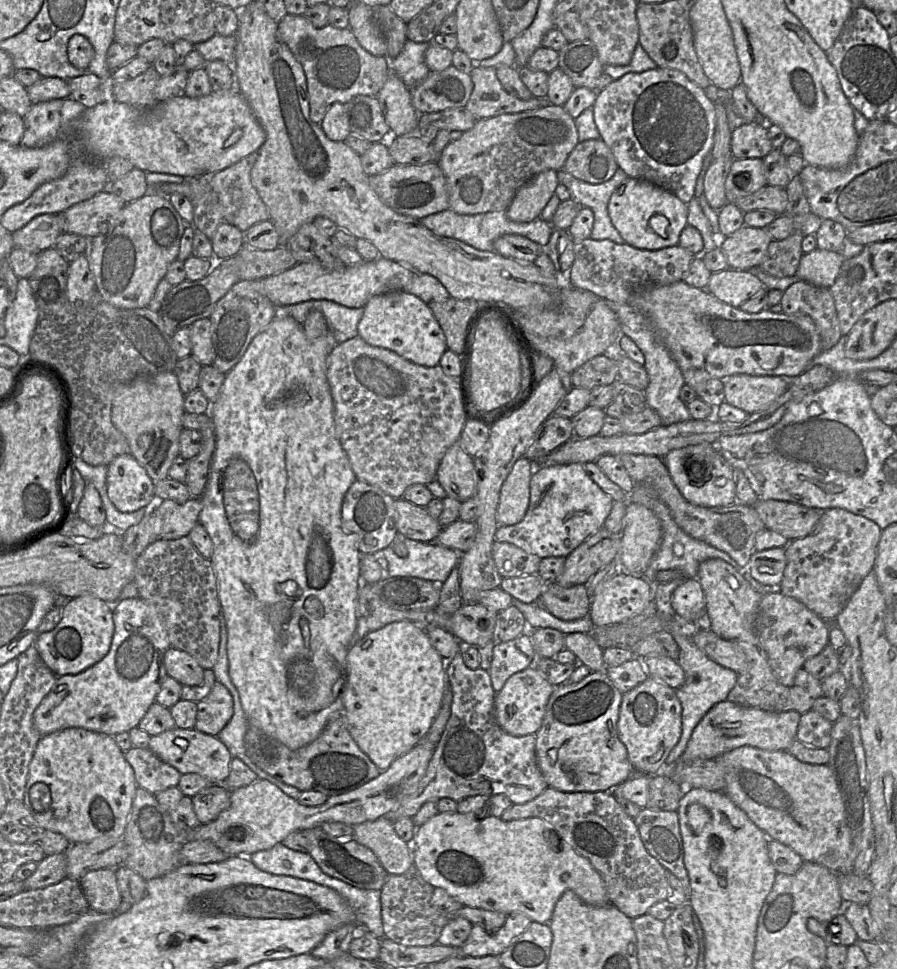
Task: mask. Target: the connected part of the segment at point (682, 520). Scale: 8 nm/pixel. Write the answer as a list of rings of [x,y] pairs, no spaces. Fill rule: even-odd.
[[[623,454],[618,457],[635,485],[647,485],[664,503],[676,524],[692,538],[726,552],[739,566],[746,567],[753,554],[756,536],[765,526],[753,506],[735,502],[723,507],[702,507],[688,502],[673,483],[663,459],[652,455]]]

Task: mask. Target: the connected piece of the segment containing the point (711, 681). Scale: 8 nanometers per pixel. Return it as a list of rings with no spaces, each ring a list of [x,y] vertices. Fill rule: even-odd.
[[[673,634],[672,636],[679,647],[677,663],[681,666],[685,674],[683,685],[675,691],[682,707],[682,732],[680,740],[666,760],[664,771],[661,772],[665,772],[669,766],[679,760],[696,726],[712,707],[727,700],[728,694],[734,688],[739,676],[733,670],[725,668],[709,659],[708,656],[695,645],[692,637],[688,634]]]

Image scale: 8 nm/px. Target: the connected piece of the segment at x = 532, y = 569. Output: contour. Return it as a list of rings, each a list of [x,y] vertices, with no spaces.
[[[499,541],[492,545],[492,557],[498,573],[503,578],[537,574],[541,561],[540,557],[513,544]]]

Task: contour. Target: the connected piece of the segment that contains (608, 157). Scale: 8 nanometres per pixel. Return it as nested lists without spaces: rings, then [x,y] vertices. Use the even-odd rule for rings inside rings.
[[[598,139],[579,142],[561,170],[584,182],[600,184],[609,180],[618,168],[609,147]]]

